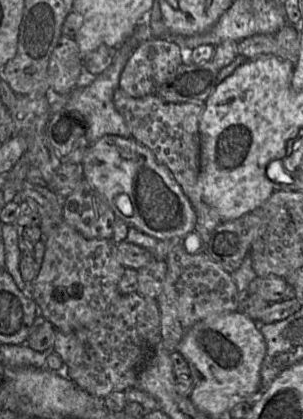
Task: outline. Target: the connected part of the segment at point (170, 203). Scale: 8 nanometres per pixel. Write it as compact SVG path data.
M101 137L86 149L81 168L83 177L106 199L115 216L123 220L128 227L135 227L158 241L180 240L195 230L197 215L189 198L183 193L169 169L156 160L149 148L132 137Z

